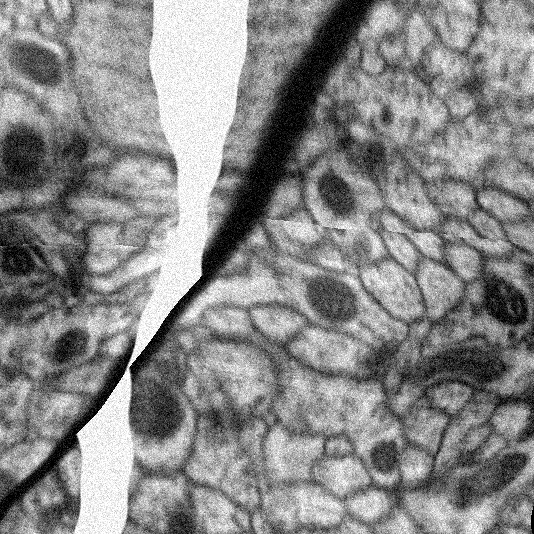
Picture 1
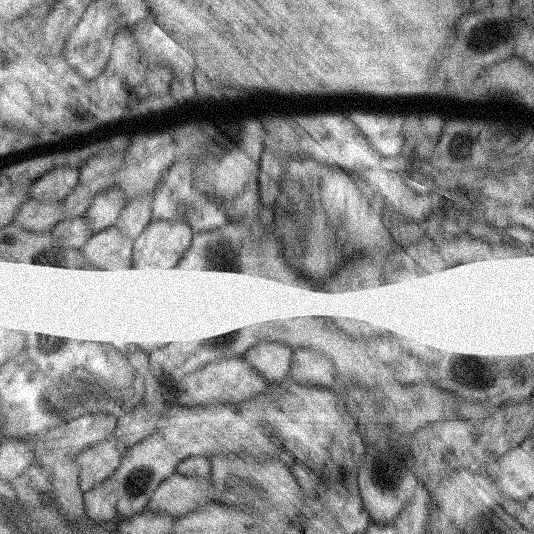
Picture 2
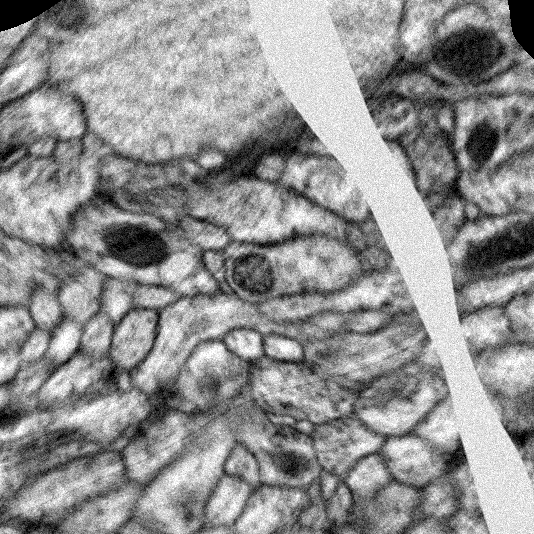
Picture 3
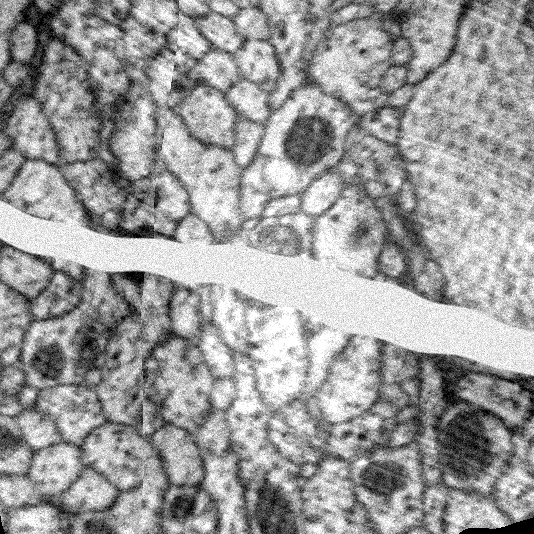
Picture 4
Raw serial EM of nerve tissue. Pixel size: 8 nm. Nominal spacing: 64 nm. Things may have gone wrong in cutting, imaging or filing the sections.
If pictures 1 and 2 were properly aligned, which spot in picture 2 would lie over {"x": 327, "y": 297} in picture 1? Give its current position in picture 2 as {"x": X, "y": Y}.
{"x": 226, "y": 263}

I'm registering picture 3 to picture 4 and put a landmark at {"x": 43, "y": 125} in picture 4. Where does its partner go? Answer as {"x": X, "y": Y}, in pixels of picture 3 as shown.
{"x": 84, "y": 513}

